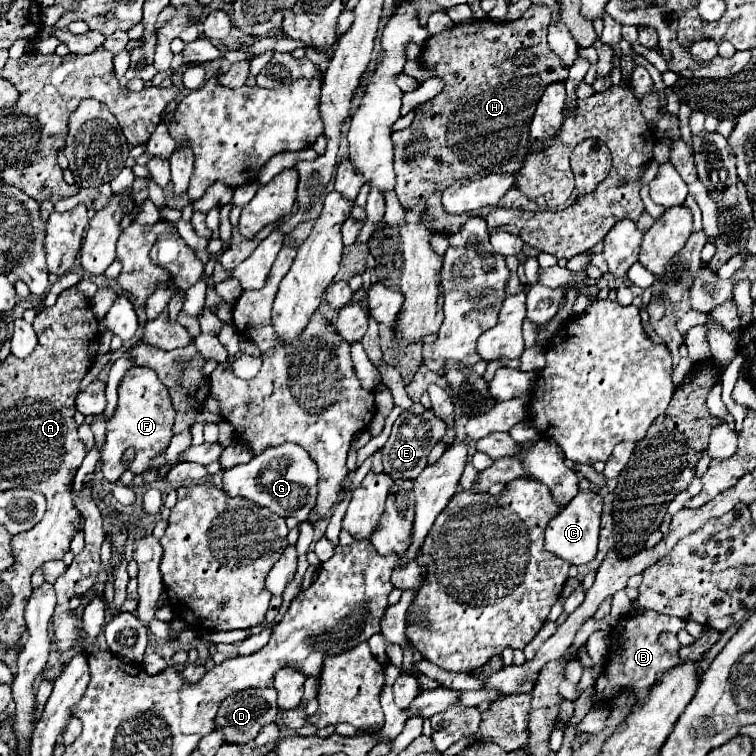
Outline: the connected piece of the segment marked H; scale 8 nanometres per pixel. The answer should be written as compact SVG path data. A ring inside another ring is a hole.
M531 5L525 15L517 21L511 21L511 23L493 23L491 19L479 19L479 21L473 21L473 23L467 23L467 25L453 25L449 31L443 31L439 35L433 35L425 45L423 45L423 55L421 55L421 63L437 73L437 77L441 77L445 81L445 91L441 91L435 99L423 103L417 107L417 115L415 115L415 121L411 123L411 127L403 129L403 131L395 131L393 133L393 143L395 143L395 175L396 185L395 193L401 201L401 205L405 209L413 207L415 203L425 203L427 205L427 221L431 221L435 225L435 229L439 229L441 233L457 233L461 227L463 227L463 215L449 215L443 205L441 205L441 191L447 189L449 185L453 185L455 181L459 179L481 179L489 173L519 173L519 169L523 167L523 159L527 155L527 143L529 143L529 123L533 119L533 111L535 111L535 105L539 103L543 91L547 85L555 83L555 81L561 81L565 83L567 81L567 67L563 65L561 59L557 59L557 55L551 51L549 43L547 43L547 25L551 21L551 9L547 5ZM509 135L519 135L515 137L515 141L523 141L525 143L509 143Z

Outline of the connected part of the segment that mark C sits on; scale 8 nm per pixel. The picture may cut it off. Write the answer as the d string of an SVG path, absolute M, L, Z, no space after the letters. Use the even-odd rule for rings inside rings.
M581 491L573 503L569 503L545 529L545 549L569 561L571 565L583 565L595 559L597 539L599 539L599 517L601 517L603 499L601 495Z

